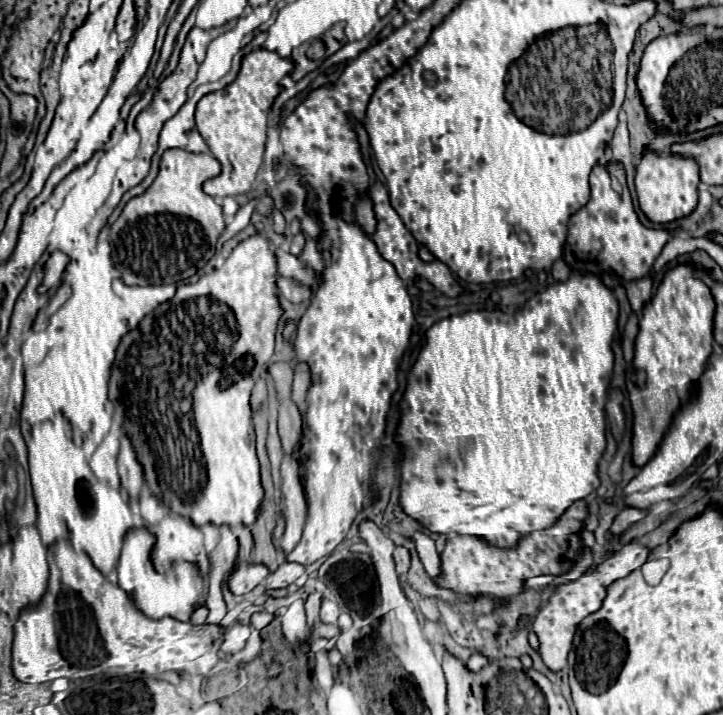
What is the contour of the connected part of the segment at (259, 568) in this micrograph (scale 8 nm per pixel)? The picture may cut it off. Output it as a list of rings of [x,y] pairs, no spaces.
[[[237,564],[229,576],[229,588],[233,594],[247,594],[269,574],[269,568],[263,564]]]

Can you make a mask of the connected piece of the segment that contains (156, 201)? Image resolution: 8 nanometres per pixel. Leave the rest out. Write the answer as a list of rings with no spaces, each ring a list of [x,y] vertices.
[[[177,148],[163,154],[159,176],[155,178],[151,188],[143,196],[129,200],[117,222],[111,226],[111,236],[109,236],[113,248],[111,256],[125,284],[129,286],[177,284],[195,276],[215,256],[215,244],[225,230],[225,222],[221,206],[215,204],[215,200],[203,192],[203,184],[219,174],[221,174],[221,164],[211,154],[191,154]]]

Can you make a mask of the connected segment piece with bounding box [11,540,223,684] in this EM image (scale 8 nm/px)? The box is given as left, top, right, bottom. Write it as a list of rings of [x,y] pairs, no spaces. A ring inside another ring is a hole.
[[[65,540],[49,546],[47,560],[51,568],[51,578],[45,596],[33,610],[21,612],[19,620],[15,622],[11,667],[17,680],[27,684],[43,684],[57,678],[75,680],[95,674],[127,676],[133,672],[141,672],[145,676],[157,676],[167,670],[209,676],[211,670],[217,666],[217,652],[223,642],[221,626],[193,626],[173,618],[163,618],[159,622],[147,618],[135,608],[135,604],[117,584],[111,584],[101,572],[97,572],[97,568],[93,568],[93,562],[89,560],[89,556],[85,556],[85,552],[75,552],[73,546]]]

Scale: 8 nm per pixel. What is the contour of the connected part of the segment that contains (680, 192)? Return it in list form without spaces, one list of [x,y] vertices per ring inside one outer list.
[[[645,152],[635,174],[635,190],[639,198],[639,208],[653,224],[669,224],[673,220],[689,216],[699,202],[697,196],[699,184],[699,168],[693,158],[679,156],[659,156],[653,152]]]

